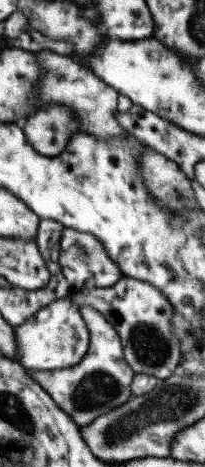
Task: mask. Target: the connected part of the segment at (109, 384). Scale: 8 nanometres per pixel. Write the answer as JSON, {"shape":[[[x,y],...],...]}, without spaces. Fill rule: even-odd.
{"shape":[[[80,305],[79,312],[89,334],[88,350],[84,358],[73,368],[58,371],[25,370],[53,400],[52,403],[69,415],[78,427],[88,425],[96,416],[122,406],[130,397],[130,382],[134,374],[124,362],[123,346],[108,320],[87,305]]]}

